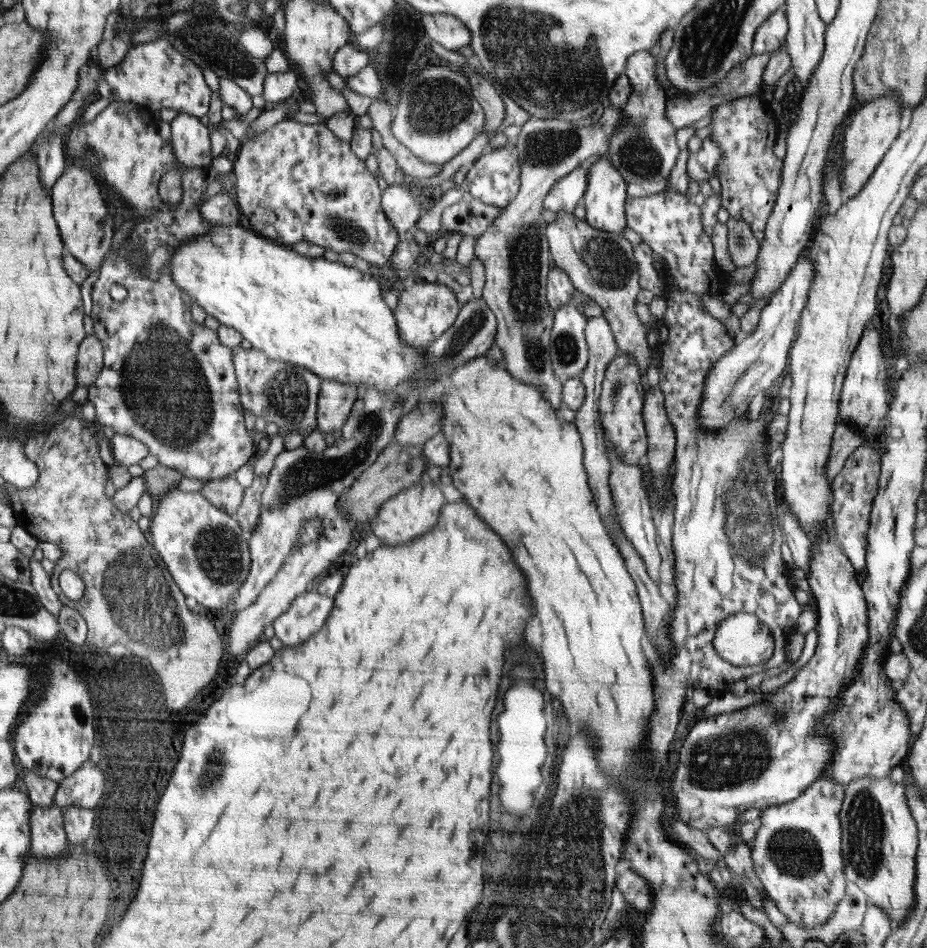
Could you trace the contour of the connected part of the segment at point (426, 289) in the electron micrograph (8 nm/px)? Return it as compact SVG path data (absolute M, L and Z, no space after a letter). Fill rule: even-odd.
M418 280L414 284L402 289L397 296L398 301L394 312L397 314L399 333L403 341L411 347L428 345L440 335L444 335L456 322L458 316L458 300L452 290L446 285L429 283Z

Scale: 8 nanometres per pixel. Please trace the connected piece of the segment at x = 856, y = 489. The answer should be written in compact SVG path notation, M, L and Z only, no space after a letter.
M874 439L864 441L847 459L842 470L831 482L832 530L841 545L842 551L850 565L856 571L865 569L865 552L867 550L867 532L872 505L880 486L881 451Z

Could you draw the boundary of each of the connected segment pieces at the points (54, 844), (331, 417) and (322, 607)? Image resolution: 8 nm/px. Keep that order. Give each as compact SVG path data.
M55 805L33 807L31 816L32 851L37 858L60 858L69 850L69 840L63 823L64 812Z
M322 381L321 398L318 399L317 429L321 434L341 429L349 420L358 399L358 386Z
M316 591L296 595L288 610L273 623L276 638L284 645L296 646L318 632L332 613L334 597Z

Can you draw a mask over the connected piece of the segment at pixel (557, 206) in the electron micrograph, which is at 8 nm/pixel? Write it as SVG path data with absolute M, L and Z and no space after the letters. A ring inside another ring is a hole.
M575 168L564 178L557 180L545 196L544 209L552 212L574 213L578 200L585 195L589 184L589 172L586 168Z

